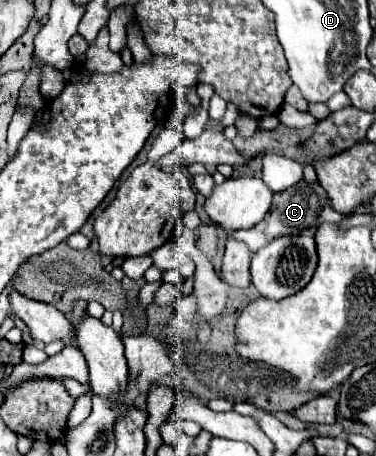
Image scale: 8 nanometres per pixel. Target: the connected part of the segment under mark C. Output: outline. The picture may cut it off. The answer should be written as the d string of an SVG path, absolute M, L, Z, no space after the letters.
M300 180L298 184L278 192L274 196L272 210L266 214L266 218L262 222L258 222L256 226L252 226L248 230L232 232L232 236L242 238L242 242L246 242L252 252L256 252L256 250L260 250L260 246L268 244L278 234L306 234L306 236L314 236L314 232L320 226L320 222L342 222L342 220L344 220L344 214L340 214L340 212L336 212L332 208L332 202L330 202L326 190L318 182L310 184L306 180Z

